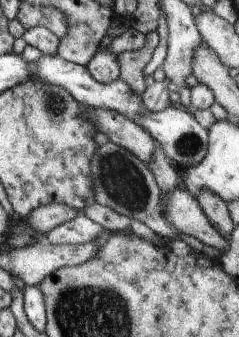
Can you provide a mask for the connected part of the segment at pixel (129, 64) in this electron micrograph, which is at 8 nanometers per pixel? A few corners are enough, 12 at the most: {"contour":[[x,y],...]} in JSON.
{"contour":[[154,30],[145,34],[141,49],[116,57],[117,79],[129,91],[141,95],[149,82],[143,67],[149,63],[157,44]]}

